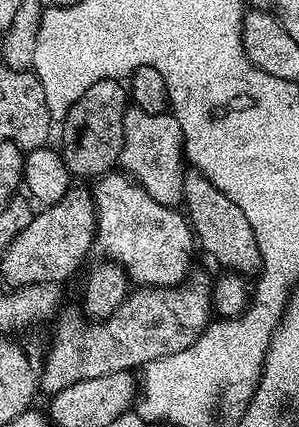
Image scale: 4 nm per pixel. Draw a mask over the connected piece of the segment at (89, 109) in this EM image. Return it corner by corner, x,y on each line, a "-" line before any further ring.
119,80
99,81
70,107
64,116
60,133
59,152
73,178
99,178
117,168
124,146
124,113
130,108
130,94

